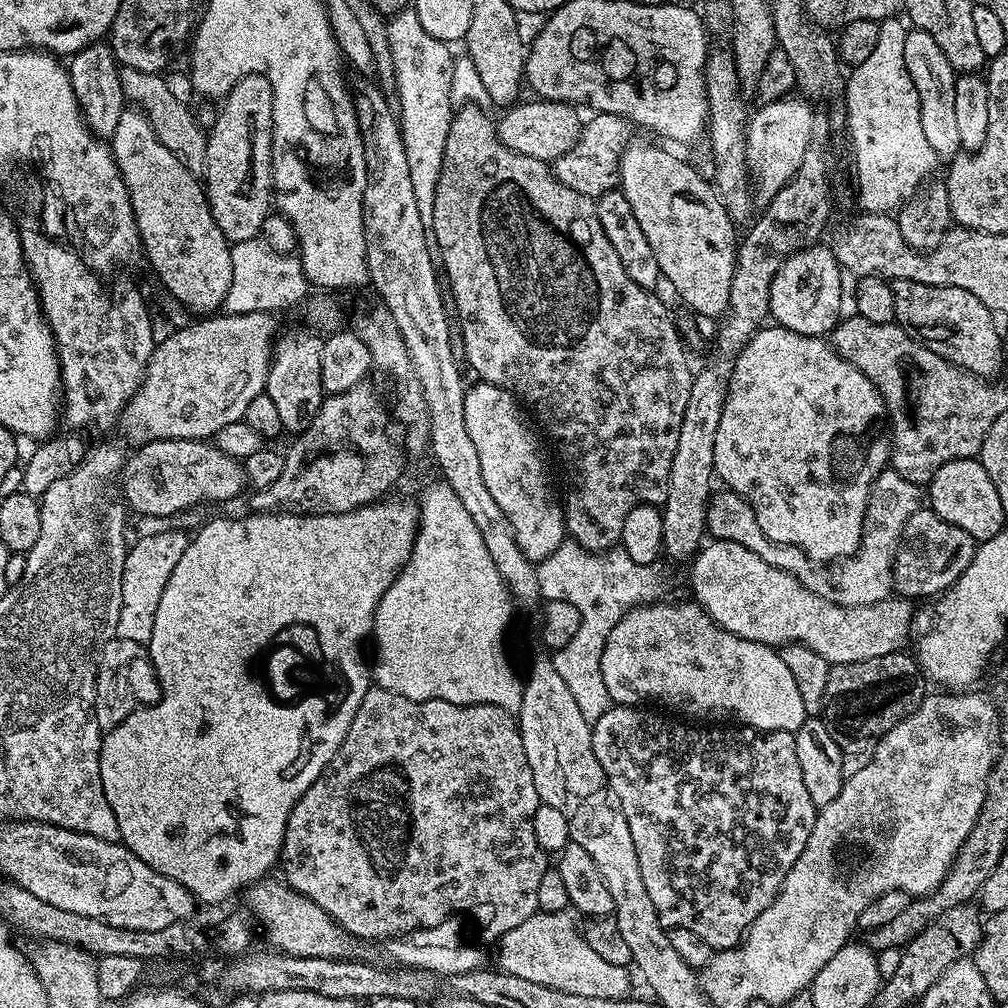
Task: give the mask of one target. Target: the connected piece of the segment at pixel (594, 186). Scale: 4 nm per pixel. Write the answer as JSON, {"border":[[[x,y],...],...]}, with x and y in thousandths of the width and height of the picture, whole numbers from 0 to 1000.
{"border":[[[592,111],[586,116],[588,119],[578,124],[568,147],[558,153],[550,160],[552,176],[558,185],[565,185],[565,188],[573,188],[573,192],[581,192],[594,196],[602,190],[612,189],[615,182],[615,158],[628,142],[628,124],[613,113]]]}

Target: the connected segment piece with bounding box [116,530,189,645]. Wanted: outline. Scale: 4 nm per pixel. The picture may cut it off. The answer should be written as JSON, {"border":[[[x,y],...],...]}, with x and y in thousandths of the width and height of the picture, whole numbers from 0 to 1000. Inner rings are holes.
{"border":[[[173,526],[153,528],[128,543],[121,573],[121,605],[118,607],[116,632],[123,637],[145,639],[152,629],[153,610],[169,569],[184,549],[188,533]]]}

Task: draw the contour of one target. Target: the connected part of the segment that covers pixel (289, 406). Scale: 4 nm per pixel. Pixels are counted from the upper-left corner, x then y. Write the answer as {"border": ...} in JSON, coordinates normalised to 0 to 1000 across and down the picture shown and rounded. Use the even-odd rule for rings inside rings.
{"border":[[[290,325],[287,329],[279,328],[275,332],[270,362],[266,368],[264,392],[272,399],[276,412],[280,414],[282,429],[286,431],[299,431],[305,428],[323,392],[319,383],[317,354],[321,339],[313,328],[302,325]]]}

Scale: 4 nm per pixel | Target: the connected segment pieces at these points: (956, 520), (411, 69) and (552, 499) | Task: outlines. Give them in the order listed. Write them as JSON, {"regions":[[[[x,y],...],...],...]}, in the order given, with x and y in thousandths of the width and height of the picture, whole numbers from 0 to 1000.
{"regions":[[[[968,454],[938,458],[938,462],[934,462],[931,470],[927,470],[927,474],[919,481],[919,496],[931,514],[942,522],[950,522],[950,526],[958,526],[958,530],[965,532],[969,538],[986,534],[998,522],[994,498],[978,466],[974,466]]],[[[406,6],[400,12],[392,13],[385,20],[385,37],[387,38],[387,56],[391,58],[391,77],[393,85],[391,94],[397,98],[395,118],[397,132],[403,145],[403,161],[407,165],[407,181],[411,184],[411,196],[415,196],[415,212],[423,224],[431,220],[431,192],[435,188],[435,173],[438,173],[438,157],[442,153],[442,137],[450,114],[448,98],[448,65],[450,55],[443,43],[431,34],[423,34],[419,22],[415,22],[412,8]]],[[[472,379],[469,385],[467,382],[461,388],[460,406],[462,407],[462,431],[466,431],[474,446],[474,458],[478,461],[478,474],[482,477],[490,498],[494,498],[498,510],[502,510],[510,526],[514,546],[518,546],[518,550],[522,550],[522,554],[529,558],[538,558],[546,554],[546,550],[550,550],[550,546],[554,546],[554,542],[562,536],[561,505],[558,503],[557,493],[555,496],[551,486],[548,485],[548,472],[544,469],[543,462],[540,461],[536,440],[532,438],[523,415],[520,414],[521,406],[516,398],[501,385],[479,379]]]]}

